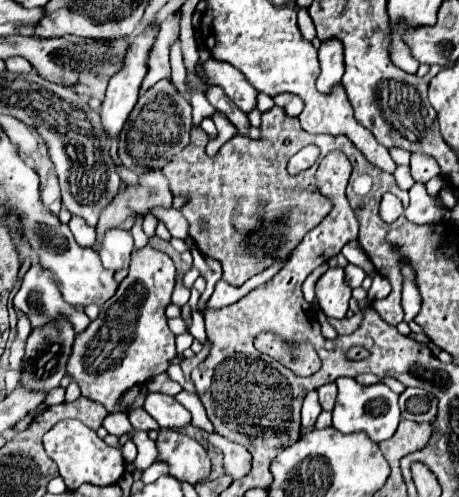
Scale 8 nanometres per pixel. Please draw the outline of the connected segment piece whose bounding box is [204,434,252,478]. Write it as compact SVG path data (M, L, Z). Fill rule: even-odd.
M204 434L204 438L210 440L216 448L222 450L226 474L230 474L232 478L242 478L250 472L252 454L244 446L230 442L230 440L226 440L224 436L218 436L218 434Z

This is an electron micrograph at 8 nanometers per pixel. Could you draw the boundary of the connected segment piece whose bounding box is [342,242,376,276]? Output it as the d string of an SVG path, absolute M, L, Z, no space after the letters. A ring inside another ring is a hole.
M350 242L346 248L342 248L342 254L346 256L346 260L348 260L350 264L360 266L368 276L374 276L374 274L376 274L376 270L374 270L370 258L364 254L364 250L362 250L356 242Z

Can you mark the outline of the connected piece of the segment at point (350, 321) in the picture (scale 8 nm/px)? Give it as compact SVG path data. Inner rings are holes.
M356 312L352 318L342 318L342 320L328 318L330 325L337 331L338 335L349 335L362 324L364 314Z

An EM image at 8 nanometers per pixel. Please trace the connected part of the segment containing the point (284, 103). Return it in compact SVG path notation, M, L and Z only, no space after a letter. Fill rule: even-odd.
M279 94L273 100L276 106L283 108L289 117L298 117L304 108L302 99L294 94Z

